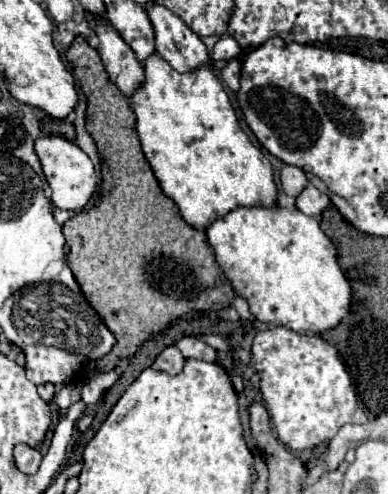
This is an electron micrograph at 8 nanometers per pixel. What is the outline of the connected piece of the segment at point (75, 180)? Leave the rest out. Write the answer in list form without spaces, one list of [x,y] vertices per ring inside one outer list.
[[[40,136],[36,140],[36,154],[52,188],[52,204],[64,210],[82,210],[96,190],[96,172],[92,160],[82,152],[82,148],[60,136]]]

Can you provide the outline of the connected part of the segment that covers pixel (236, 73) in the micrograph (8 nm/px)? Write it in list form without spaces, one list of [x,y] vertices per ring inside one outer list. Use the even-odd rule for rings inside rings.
[[[232,58],[232,60],[228,60],[226,62],[226,66],[220,70],[220,74],[222,74],[222,80],[226,82],[226,86],[230,88],[230,90],[238,90],[240,88],[240,84],[238,84],[238,80],[240,80],[240,60],[238,58]]]

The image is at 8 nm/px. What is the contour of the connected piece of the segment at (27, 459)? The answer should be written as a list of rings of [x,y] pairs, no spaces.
[[[18,444],[14,448],[14,458],[16,458],[16,466],[24,472],[24,474],[36,474],[38,466],[42,462],[42,454],[36,448],[28,448],[28,444]]]

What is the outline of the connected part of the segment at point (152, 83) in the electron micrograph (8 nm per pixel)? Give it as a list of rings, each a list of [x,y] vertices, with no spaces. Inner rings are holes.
[[[158,52],[144,62],[146,84],[132,96],[132,110],[136,114],[136,130],[142,142],[146,160],[150,162],[160,188],[170,196],[180,216],[196,230],[206,230],[214,220],[226,216],[238,206],[276,206],[278,188],[274,182],[274,170],[268,158],[254,146],[242,128],[238,126],[236,112],[218,76],[206,66],[190,74],[176,72]]]

